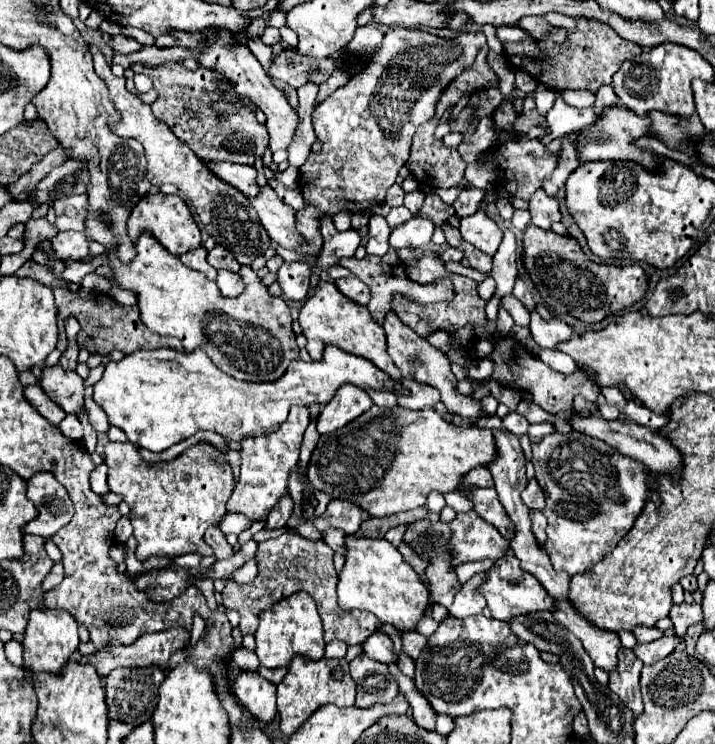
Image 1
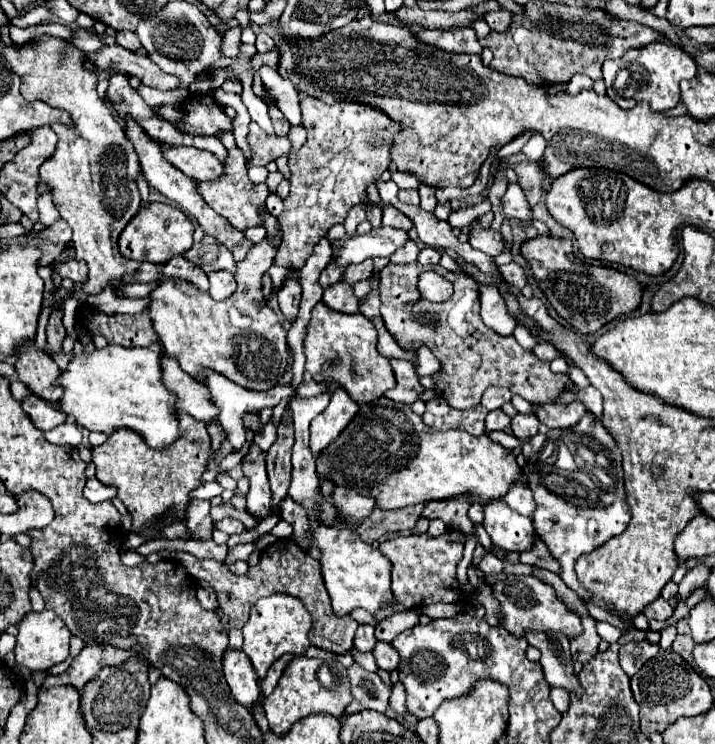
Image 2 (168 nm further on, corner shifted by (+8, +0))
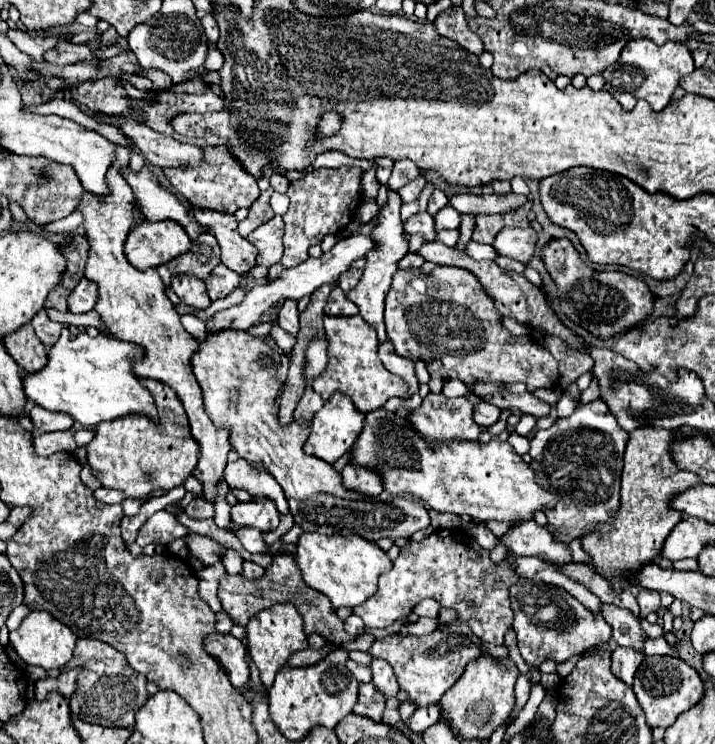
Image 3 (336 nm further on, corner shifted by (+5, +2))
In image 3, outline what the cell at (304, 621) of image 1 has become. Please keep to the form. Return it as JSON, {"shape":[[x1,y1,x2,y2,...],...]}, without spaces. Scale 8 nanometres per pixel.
{"shape":[[290,603,272,605,270,609,264,609,262,613,258,613,246,625,246,635,248,635,250,659,256,663,258,671,260,671,260,677,262,677,262,683,266,687,272,687,274,675,286,663,286,659,290,657,290,653,300,651,300,649,308,649,308,637,304,633,302,615]]}

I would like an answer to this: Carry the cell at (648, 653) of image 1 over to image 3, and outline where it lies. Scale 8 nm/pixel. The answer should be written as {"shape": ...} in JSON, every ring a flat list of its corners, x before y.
{"shape":[[616,647,612,651,612,671,626,685,632,685,634,673,640,667,642,659,644,659,644,651,638,651,632,647]]}

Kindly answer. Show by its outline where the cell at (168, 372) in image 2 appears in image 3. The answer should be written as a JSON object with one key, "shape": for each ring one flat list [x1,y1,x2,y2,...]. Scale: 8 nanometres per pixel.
{"shape":[[116,145,114,167,110,167,106,175,108,193,94,195,90,191,84,191,80,199,78,211,82,211,84,215,82,225,86,231,86,239,90,243,84,275,90,277,90,281,96,281,98,285,98,303,94,309,102,315,104,325,110,331,110,337,132,341,146,347,144,361,134,365,134,371,138,373,138,377,156,379,172,387,178,399,182,401,190,421,192,435,200,443,200,461,194,469,194,477,204,483,204,491,202,491,204,497,214,503,216,483,224,475,226,455,230,451,230,433,228,429,218,429,208,419,204,399,202,399,202,389,190,367,190,359,192,359,192,353,198,349,198,343,182,327,180,315,176,313,170,299,164,295,164,283,158,277,158,271,134,269,124,255,124,241,134,223,134,207,136,207,134,193,122,175,122,169,126,169,130,163,130,155,132,155,132,149,128,145]]}

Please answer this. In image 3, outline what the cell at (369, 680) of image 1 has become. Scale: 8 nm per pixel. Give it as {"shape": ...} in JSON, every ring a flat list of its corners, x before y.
{"shape":[[372,681,370,683,360,683,354,713,370,717,374,721,380,721,382,711,384,711,384,703,386,703,386,697,382,697,382,693,378,693,378,689,374,689]]}

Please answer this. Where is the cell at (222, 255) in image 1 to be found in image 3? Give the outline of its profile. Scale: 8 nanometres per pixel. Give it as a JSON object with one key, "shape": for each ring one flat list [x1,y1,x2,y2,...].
{"shape":[[202,233,198,241,192,243,192,249,188,253,182,253,180,257,174,257,172,261,158,267,158,273,166,285,170,283,170,277,174,273,190,273,200,279,206,279,210,271,220,263,220,245,212,233]]}

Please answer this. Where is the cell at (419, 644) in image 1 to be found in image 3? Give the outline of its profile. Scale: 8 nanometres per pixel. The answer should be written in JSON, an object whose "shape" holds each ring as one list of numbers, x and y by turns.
{"shape":[[374,659,370,667,374,673,372,683,376,685,376,689,380,693,384,693,386,697,396,697,400,687,398,687,398,681,394,677,394,669,390,669,390,665,386,665,386,661,378,661,378,659]]}

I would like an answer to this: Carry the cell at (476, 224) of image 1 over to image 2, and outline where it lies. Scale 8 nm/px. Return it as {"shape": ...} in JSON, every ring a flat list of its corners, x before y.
{"shape":[[475,223,471,225,473,231,469,235,469,243,473,249,479,249,483,253,489,253,489,255,499,255,505,247,505,241,503,241,503,235,499,231,479,231,479,227,475,227]]}

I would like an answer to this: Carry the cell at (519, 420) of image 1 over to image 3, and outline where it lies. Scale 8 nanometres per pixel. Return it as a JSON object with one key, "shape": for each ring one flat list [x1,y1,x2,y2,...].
{"shape":[[478,403,476,407,474,407,474,421,480,425,480,427,484,427,484,429,488,429,490,425,494,425,496,421,498,421,498,417,500,417,500,409,496,407,496,405,488,405,488,403]]}

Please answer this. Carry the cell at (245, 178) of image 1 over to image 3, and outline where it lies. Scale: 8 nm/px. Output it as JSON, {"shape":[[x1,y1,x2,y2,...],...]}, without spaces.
{"shape":[[104,117,102,121,114,123,122,129,126,137,130,137,146,157,156,167,182,167,182,165,200,165,202,163,202,149,196,145,184,145,172,137,166,137,150,127,134,121,132,117]]}

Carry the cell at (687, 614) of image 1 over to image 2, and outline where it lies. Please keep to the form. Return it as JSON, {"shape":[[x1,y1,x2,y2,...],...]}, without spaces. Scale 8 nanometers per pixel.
{"shape":[[657,597,653,603,649,603,645,609,643,609,643,615,647,619,657,619,657,621,665,621,673,615,673,609,671,605,663,599,663,597]]}

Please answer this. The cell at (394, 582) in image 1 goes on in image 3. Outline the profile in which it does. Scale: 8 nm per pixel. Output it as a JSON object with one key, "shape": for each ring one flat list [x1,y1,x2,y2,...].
{"shape":[[302,533,298,539,298,551,296,551,296,563,302,571,304,581,318,589,320,593,324,593,330,601,332,607,358,607,362,605,366,599,370,599,376,589,378,589,378,577,386,571,392,569,392,559,386,555,386,551,382,551,376,543,372,541,364,541,358,535,320,535,320,533]]}

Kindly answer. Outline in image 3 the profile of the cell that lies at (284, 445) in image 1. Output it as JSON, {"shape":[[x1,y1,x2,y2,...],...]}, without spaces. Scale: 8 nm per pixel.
{"shape":[[254,497,248,503,236,503,232,505,232,521,248,527,256,527,260,531,274,531,280,523,280,513,276,509,276,503,268,497]]}

